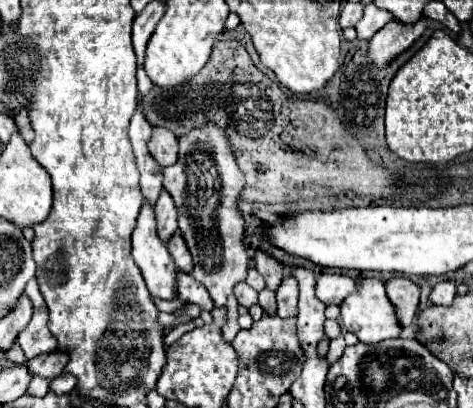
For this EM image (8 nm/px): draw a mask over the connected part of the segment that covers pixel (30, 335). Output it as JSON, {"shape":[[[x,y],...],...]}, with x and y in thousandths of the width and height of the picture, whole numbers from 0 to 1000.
{"shape":[[[76,684],[59,689],[51,718],[63,728],[63,738],[72,748],[72,772],[68,772],[68,787],[59,792],[59,801],[38,821],[38,846],[47,850],[55,880],[68,880],[89,865],[114,860],[118,841],[101,811],[101,752],[89,733]]]}

